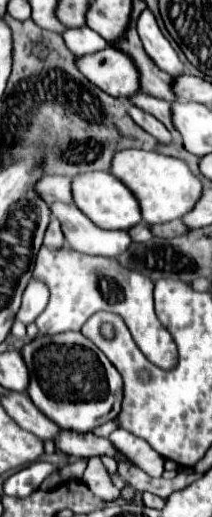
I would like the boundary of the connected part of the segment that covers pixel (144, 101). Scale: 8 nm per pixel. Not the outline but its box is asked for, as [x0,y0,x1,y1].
[130,93,176,133]

